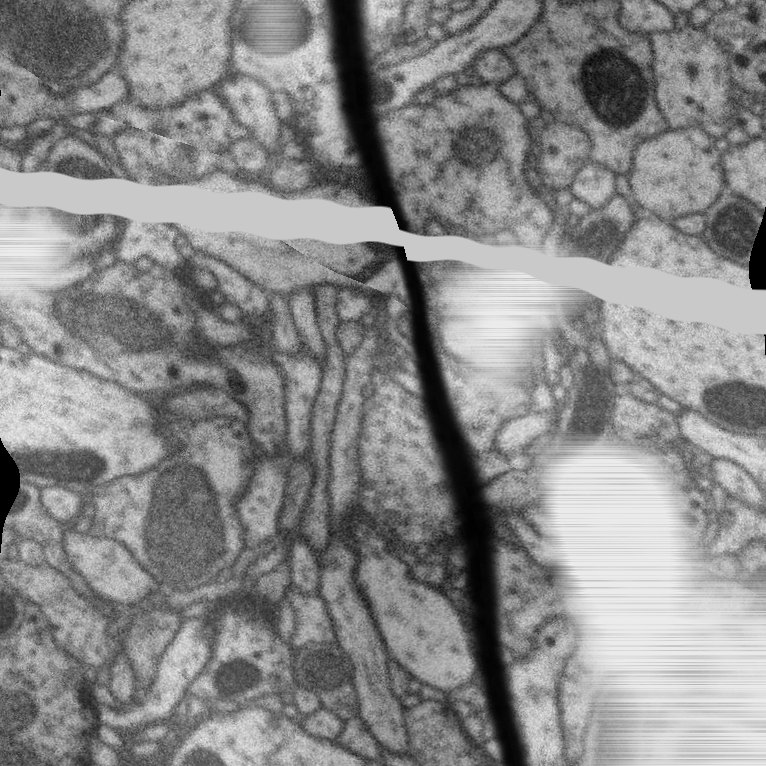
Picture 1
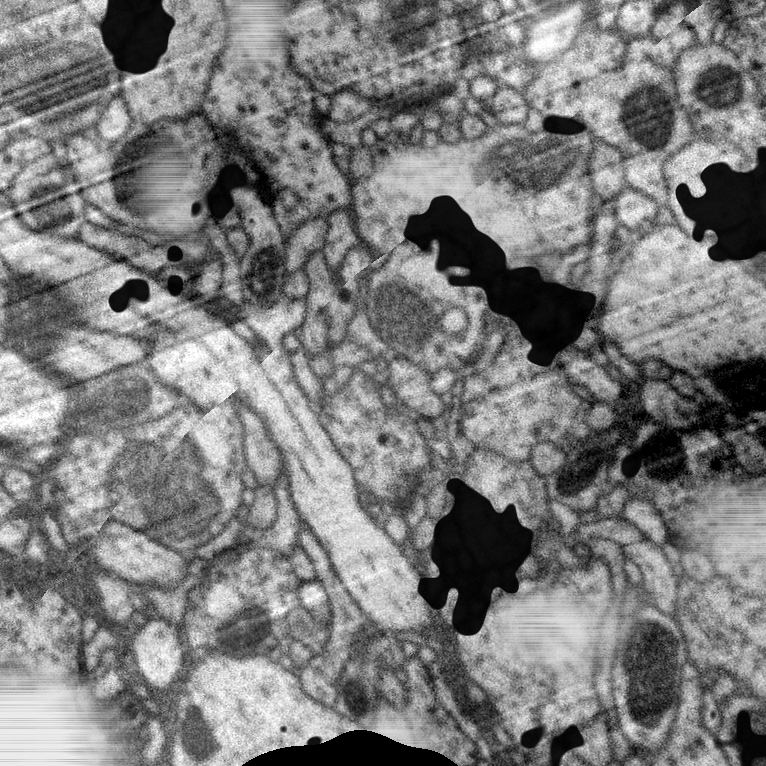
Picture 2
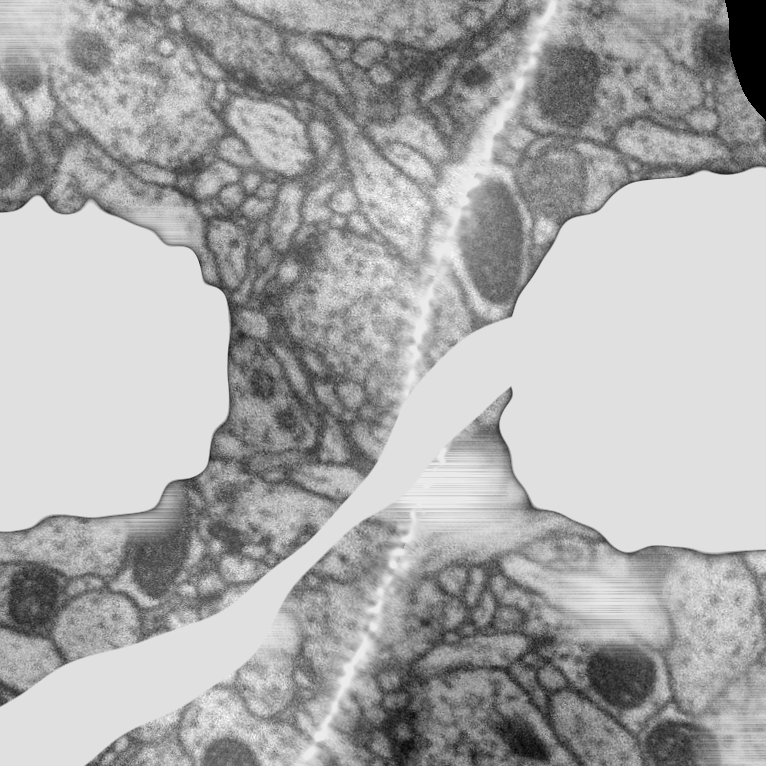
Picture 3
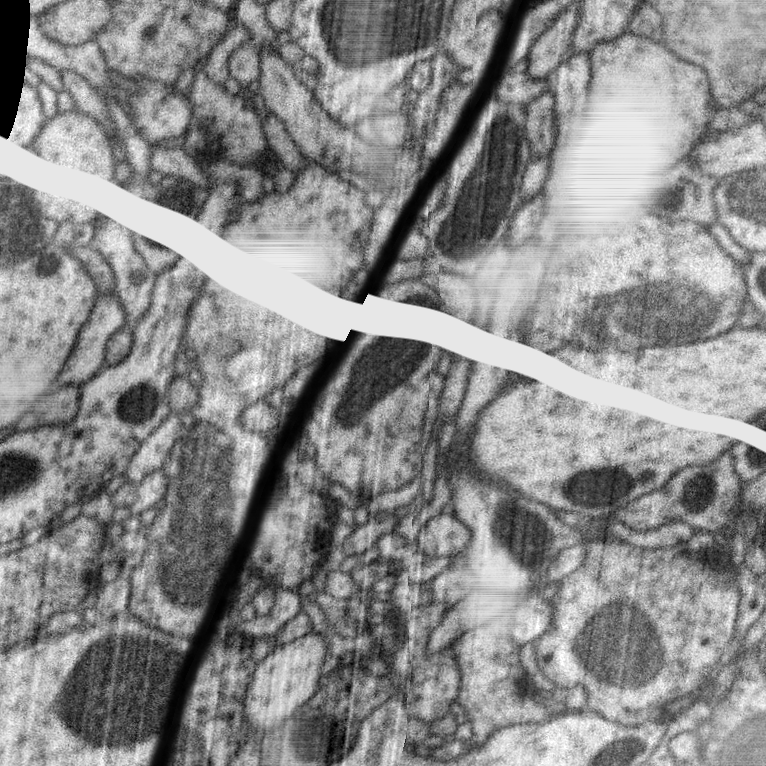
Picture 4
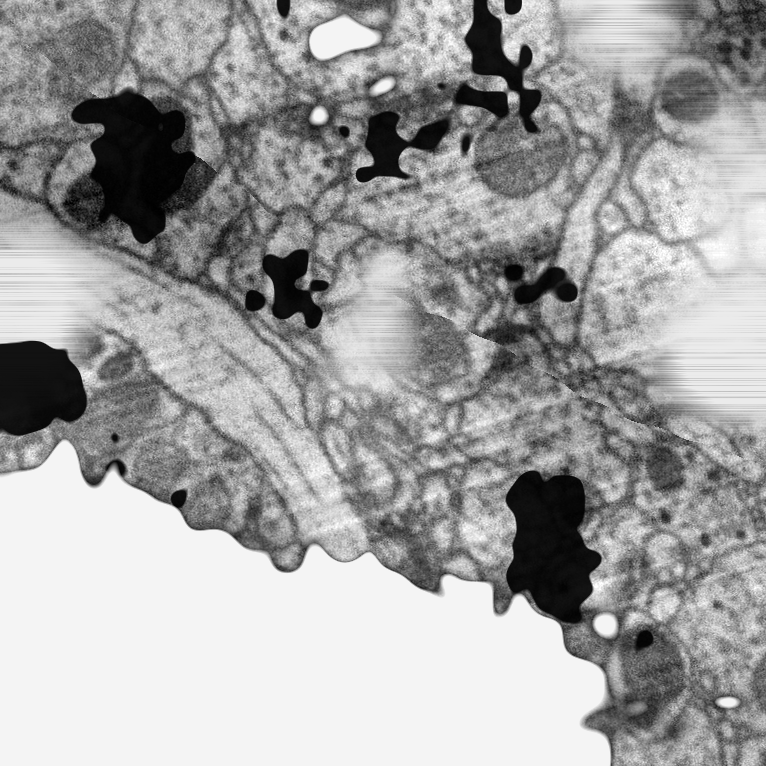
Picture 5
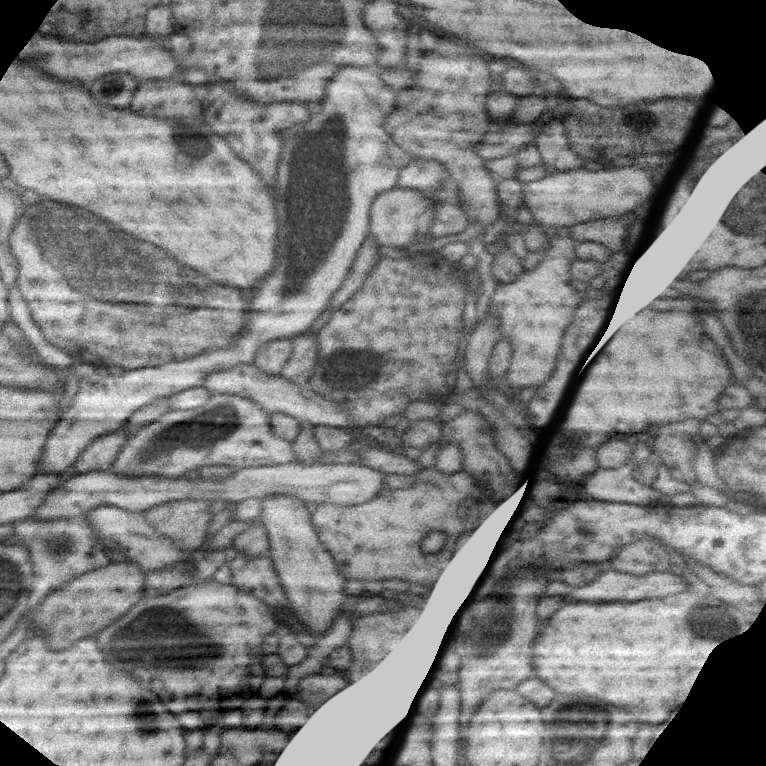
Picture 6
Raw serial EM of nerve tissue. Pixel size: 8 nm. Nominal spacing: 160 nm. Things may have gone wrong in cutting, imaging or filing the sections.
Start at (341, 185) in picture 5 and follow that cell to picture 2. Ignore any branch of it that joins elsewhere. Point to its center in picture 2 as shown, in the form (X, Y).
(309, 237)

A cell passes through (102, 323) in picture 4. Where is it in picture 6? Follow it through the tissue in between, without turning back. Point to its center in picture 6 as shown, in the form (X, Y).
(612, 585)

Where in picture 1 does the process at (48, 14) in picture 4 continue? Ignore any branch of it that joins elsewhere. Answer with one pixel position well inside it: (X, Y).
(691, 72)

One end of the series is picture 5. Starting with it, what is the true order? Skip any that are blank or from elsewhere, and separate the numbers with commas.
5, 2, 1, 3, 6, 4

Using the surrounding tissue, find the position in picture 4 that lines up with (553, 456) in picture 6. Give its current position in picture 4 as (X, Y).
(208, 449)

